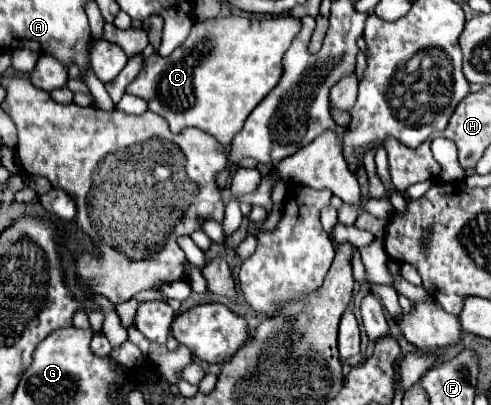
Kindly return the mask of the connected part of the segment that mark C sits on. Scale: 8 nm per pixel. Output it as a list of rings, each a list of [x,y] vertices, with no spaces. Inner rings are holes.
[[[219,16],[205,22],[197,22],[191,28],[187,40],[167,58],[151,54],[139,72],[139,76],[127,86],[127,92],[147,100],[149,110],[163,116],[173,132],[195,126],[215,136],[223,146],[229,146],[233,136],[243,128],[245,118],[251,110],[279,84],[283,76],[283,54],[291,40],[299,34],[301,20],[293,16]]]

